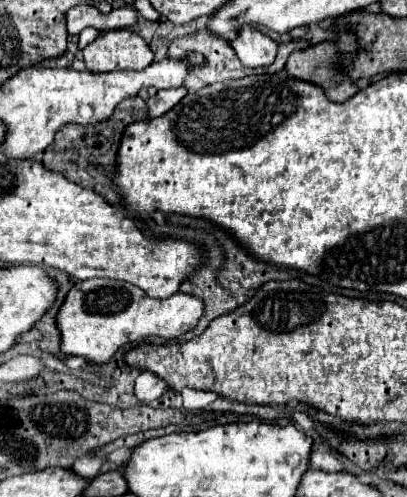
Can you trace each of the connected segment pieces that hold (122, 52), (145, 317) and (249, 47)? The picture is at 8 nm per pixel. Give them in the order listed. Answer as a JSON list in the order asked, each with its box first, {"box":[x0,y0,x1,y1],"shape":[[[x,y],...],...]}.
[{"box":[83,29,153,73],"shape":[[[115,29],[101,33],[91,45],[83,49],[87,71],[109,73],[109,71],[141,71],[153,63],[149,45],[133,31]]]},{"box":[55,279,203,363],"shape":[[[85,279],[73,283],[55,317],[61,335],[61,353],[77,355],[89,363],[107,363],[129,341],[147,337],[175,339],[195,329],[203,315],[203,301],[175,293],[167,299],[151,299],[139,287],[111,279]]]},{"box":[231,25,278,67],"shape":[[[249,25],[241,27],[239,37],[231,41],[231,47],[245,67],[269,67],[278,50],[274,40]]]}]

